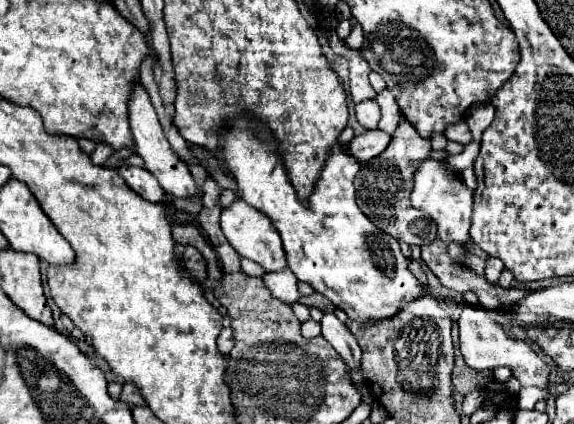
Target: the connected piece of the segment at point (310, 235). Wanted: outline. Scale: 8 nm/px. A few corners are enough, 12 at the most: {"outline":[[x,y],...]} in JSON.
{"outline":[[253,114],[219,128],[241,200],[287,266],[357,322],[421,294],[361,214],[359,162],[327,152],[307,204]]}

